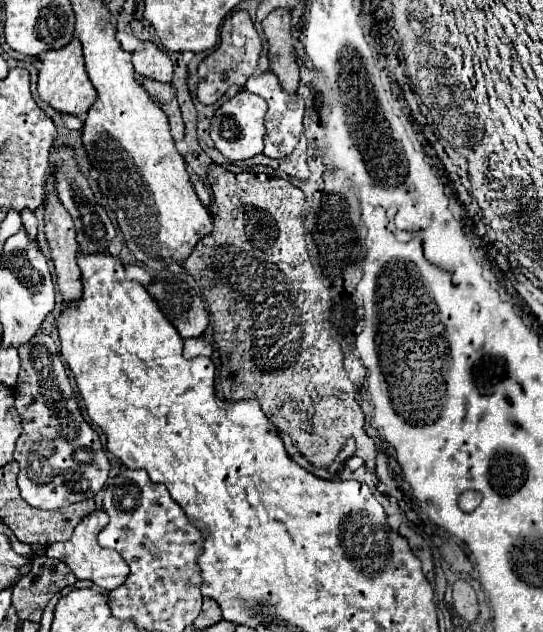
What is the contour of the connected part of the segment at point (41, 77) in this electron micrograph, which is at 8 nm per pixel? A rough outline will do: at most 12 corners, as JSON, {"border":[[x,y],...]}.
{"border":[[76,37],[42,55],[38,95],[52,109],[84,115],[96,89]]}

